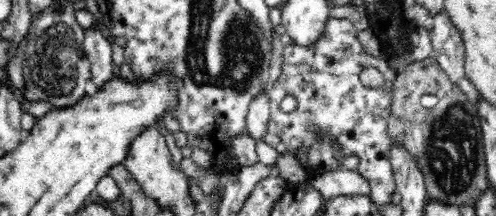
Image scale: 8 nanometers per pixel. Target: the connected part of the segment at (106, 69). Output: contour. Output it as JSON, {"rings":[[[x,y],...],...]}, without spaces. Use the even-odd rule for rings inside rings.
{"rings":[[[96,26],[85,29],[83,50],[88,56],[91,65],[91,79],[98,86],[105,86],[113,80],[113,48],[111,40],[103,36],[103,32]]]}

